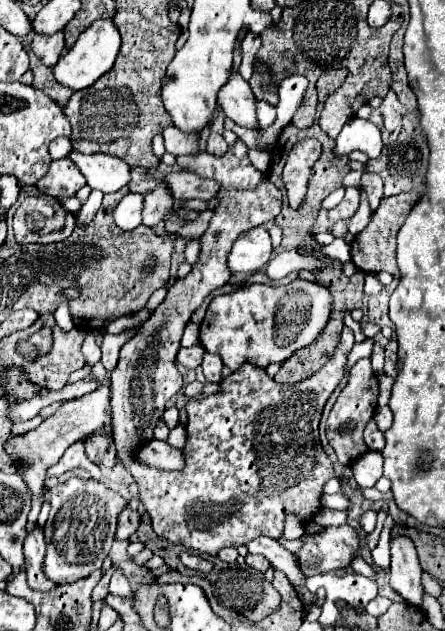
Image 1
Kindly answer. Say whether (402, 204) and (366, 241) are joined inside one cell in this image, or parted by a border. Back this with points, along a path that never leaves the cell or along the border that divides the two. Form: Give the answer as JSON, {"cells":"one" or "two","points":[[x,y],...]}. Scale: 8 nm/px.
{"cells":"one","points":[[382,221]]}

